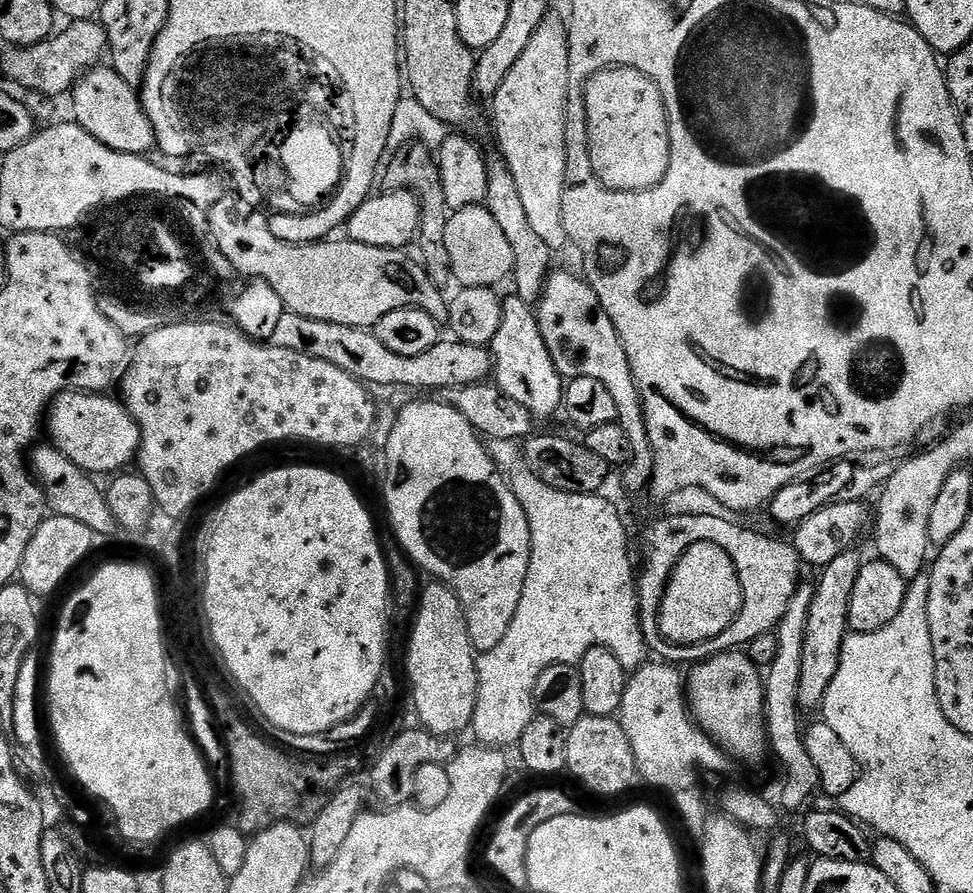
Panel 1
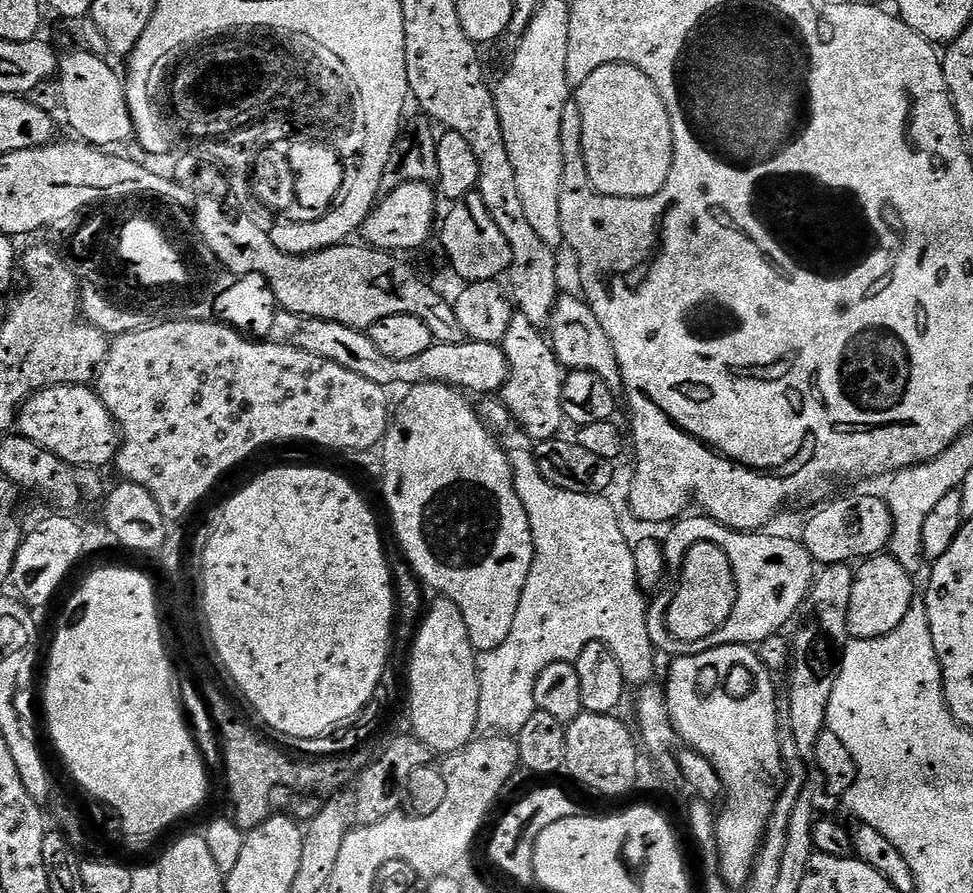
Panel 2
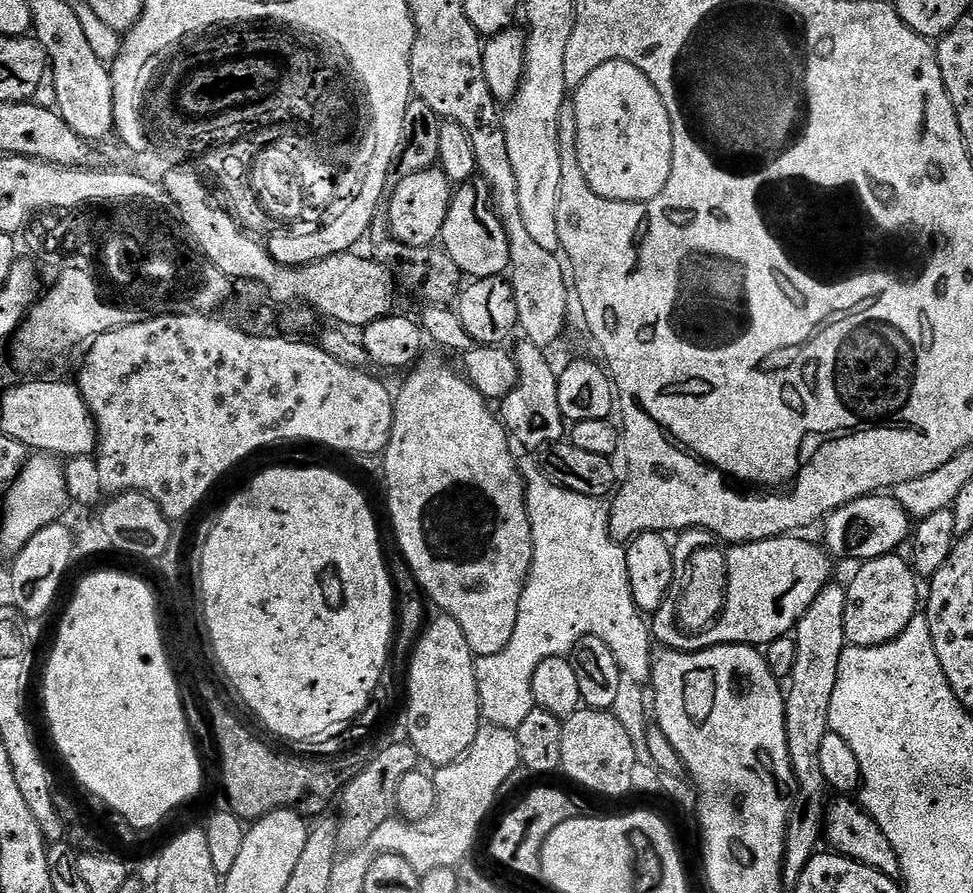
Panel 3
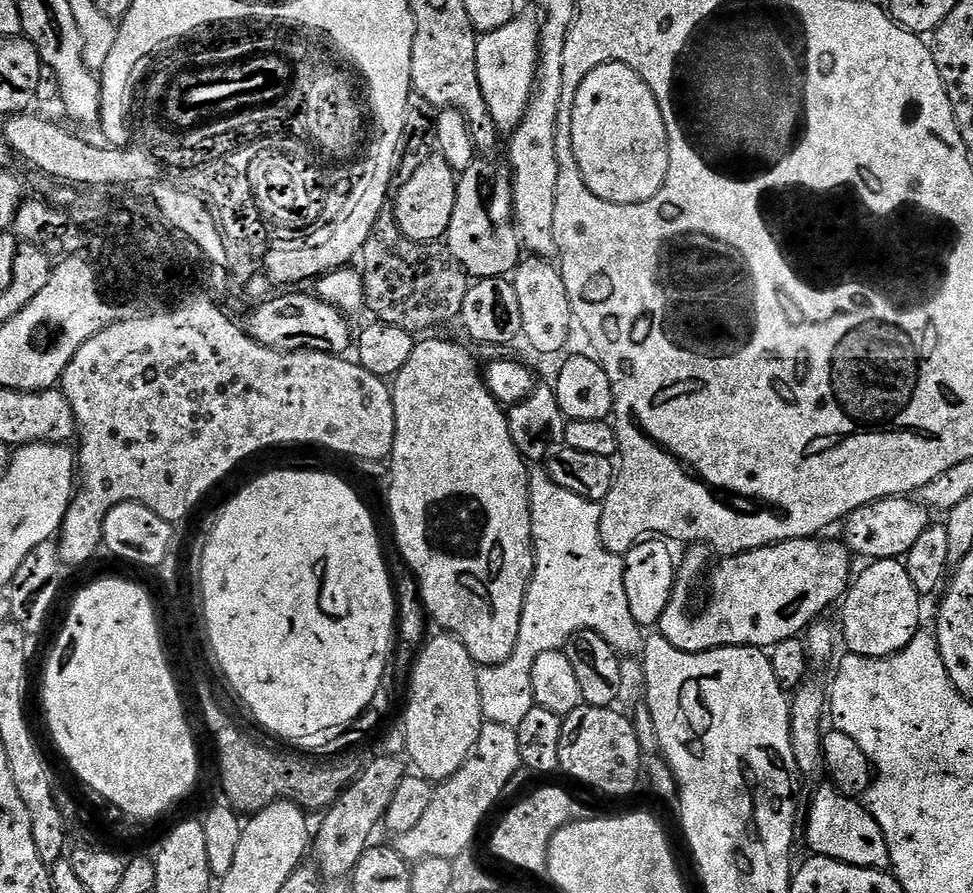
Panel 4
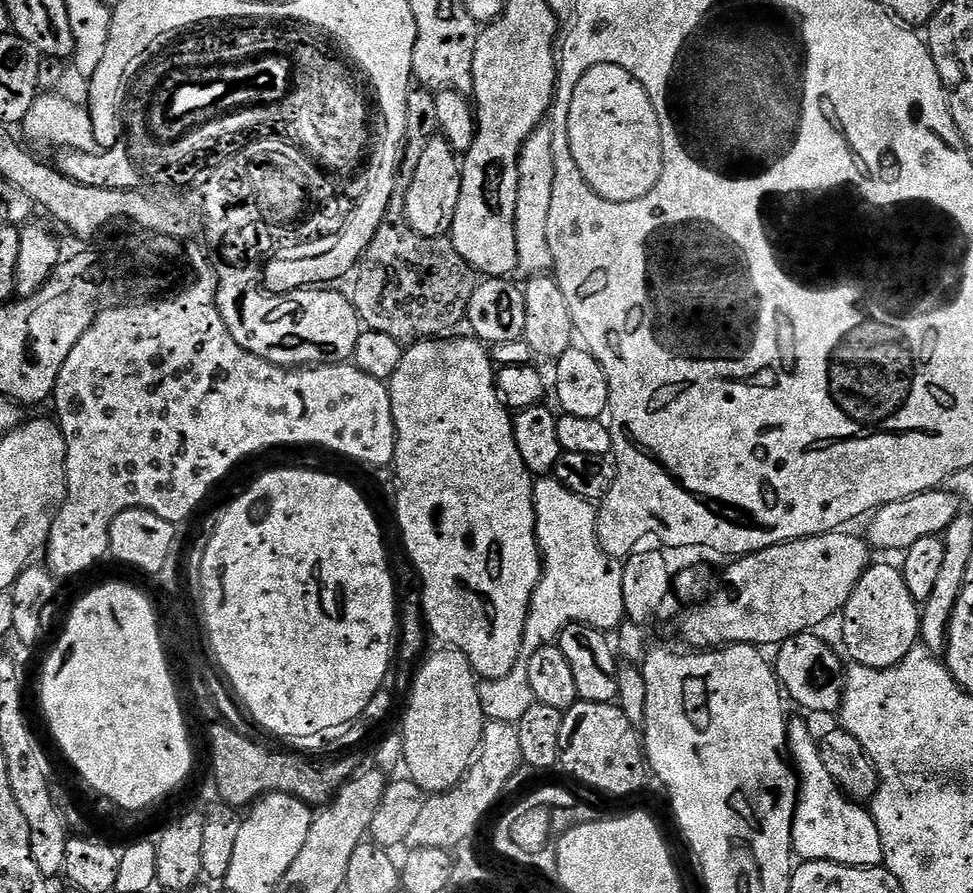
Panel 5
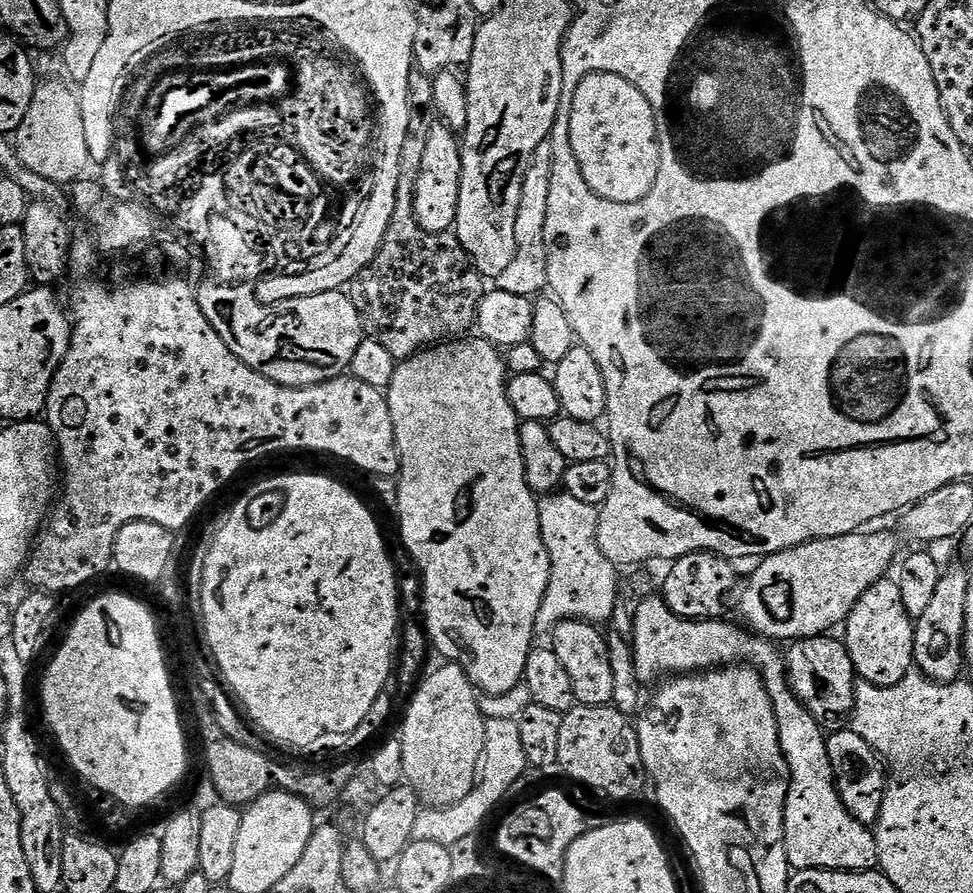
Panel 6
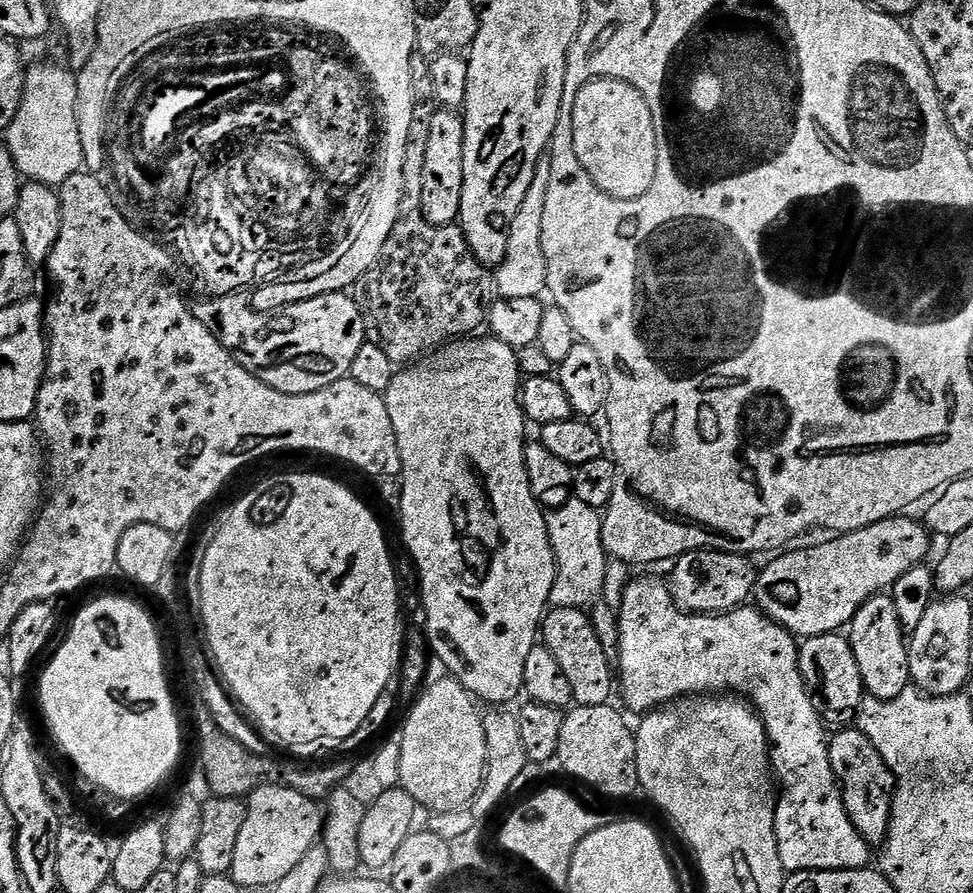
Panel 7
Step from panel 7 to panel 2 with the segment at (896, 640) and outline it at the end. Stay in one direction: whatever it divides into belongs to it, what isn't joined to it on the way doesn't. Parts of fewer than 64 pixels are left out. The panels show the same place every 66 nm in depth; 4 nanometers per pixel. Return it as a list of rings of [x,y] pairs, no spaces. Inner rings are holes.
[[[890,554],[869,556],[855,569],[856,581],[850,593],[850,614],[848,615],[849,637],[858,640],[882,638],[895,630],[906,618],[913,600],[917,599],[918,588],[912,585],[913,573],[907,572]]]

